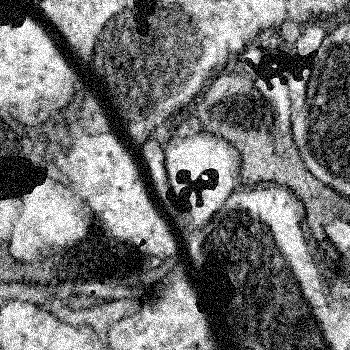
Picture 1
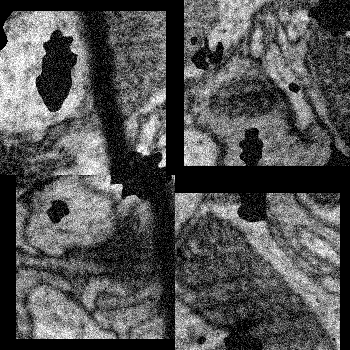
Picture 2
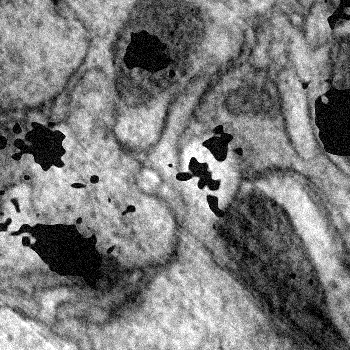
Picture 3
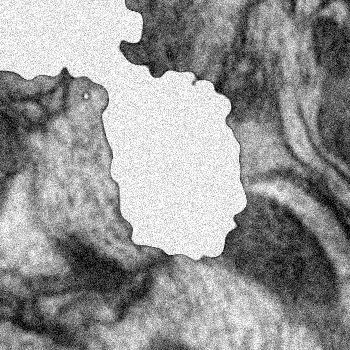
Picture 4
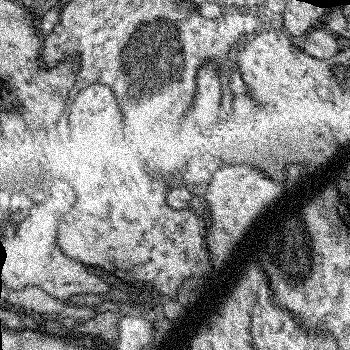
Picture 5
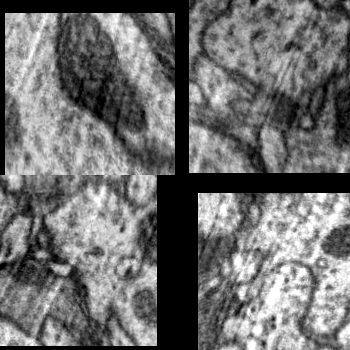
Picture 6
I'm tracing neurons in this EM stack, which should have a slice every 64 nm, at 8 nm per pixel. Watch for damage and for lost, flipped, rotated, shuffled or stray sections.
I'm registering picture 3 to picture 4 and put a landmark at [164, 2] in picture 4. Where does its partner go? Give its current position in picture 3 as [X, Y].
[166, 10]

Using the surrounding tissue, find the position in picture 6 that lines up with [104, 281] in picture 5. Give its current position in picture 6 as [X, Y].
[249, 87]

